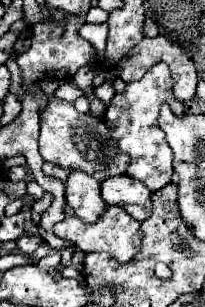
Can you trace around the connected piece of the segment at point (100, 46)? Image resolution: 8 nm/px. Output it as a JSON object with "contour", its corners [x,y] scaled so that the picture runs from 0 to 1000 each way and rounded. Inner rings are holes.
{"contour":[[[517,75],[400,81],[380,107],[390,107],[390,121],[410,121],[420,134],[439,134],[459,147],[459,160],[478,166],[488,186],[507,186],[507,147],[517,147],[517,127],[527,127],[527,81]]]}

